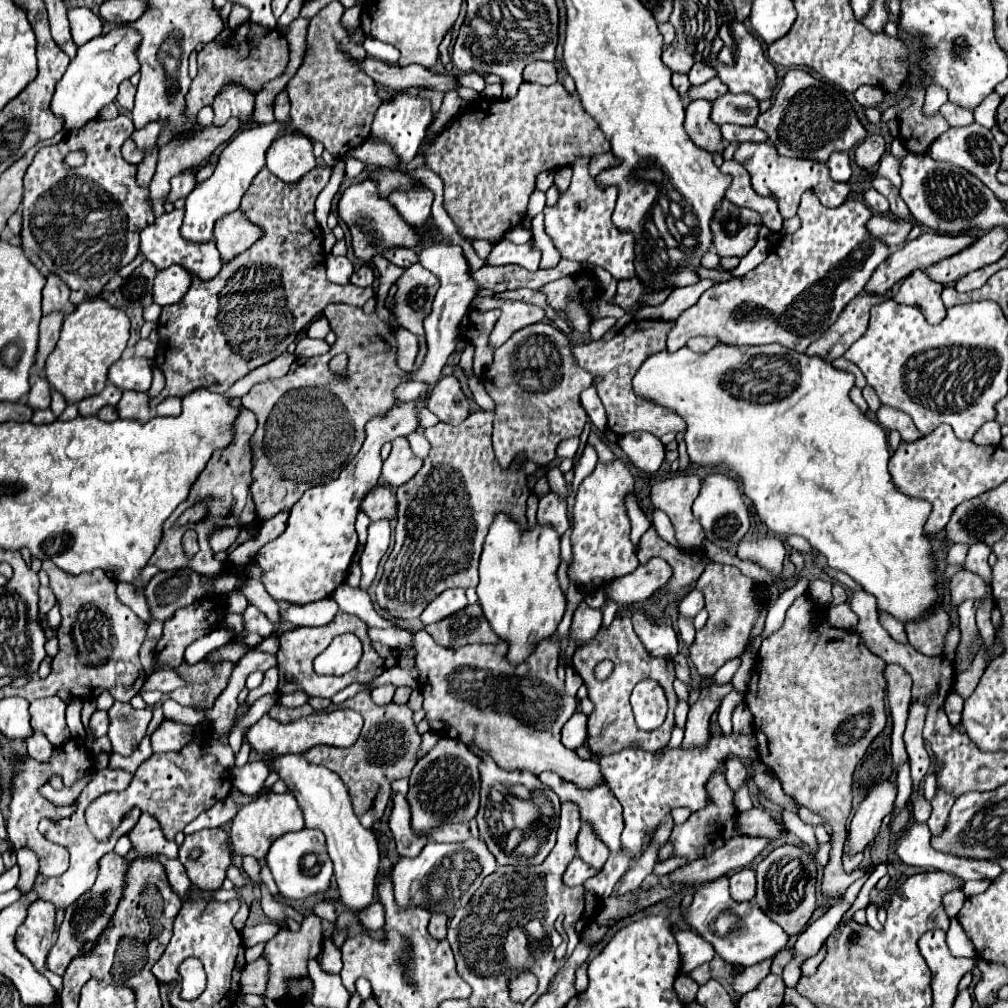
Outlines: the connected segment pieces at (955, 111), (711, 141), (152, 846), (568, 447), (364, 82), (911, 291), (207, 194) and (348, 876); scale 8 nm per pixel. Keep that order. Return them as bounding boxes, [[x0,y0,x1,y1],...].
[[939,103,975,127],[685,99,725,151],[127,813,177,859],[557,437,579,459],[287,1,381,153],[895,271,945,325],[181,123,285,243],[273,753,381,913]]

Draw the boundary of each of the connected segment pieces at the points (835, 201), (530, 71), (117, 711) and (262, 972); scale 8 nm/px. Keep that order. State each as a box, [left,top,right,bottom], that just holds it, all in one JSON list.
[[733,141,849,219],[523,61,557,85],[107,701,151,757],[241,957,267,993]]

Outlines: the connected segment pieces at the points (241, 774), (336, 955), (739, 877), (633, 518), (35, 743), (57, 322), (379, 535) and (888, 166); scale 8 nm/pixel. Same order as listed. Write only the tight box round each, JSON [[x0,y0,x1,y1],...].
[[233,759,269,795],[317,939,341,973],[729,869,755,901],[625,493,651,545],[27,731,55,763],[35,313,63,369],[359,519,391,591],[869,153,901,187]]

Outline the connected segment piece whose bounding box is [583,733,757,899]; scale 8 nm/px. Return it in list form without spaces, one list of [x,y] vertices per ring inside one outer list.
[[[713,733],[705,749],[691,749],[691,751],[657,751],[647,753],[639,749],[631,751],[619,751],[615,755],[607,755],[599,759],[601,773],[611,787],[613,795],[623,805],[623,817],[625,817],[625,829],[621,835],[623,849],[619,855],[607,859],[601,873],[587,879],[583,883],[585,891],[595,891],[599,897],[607,899],[613,895],[613,889],[619,881],[619,877],[627,871],[631,865],[633,855],[641,849],[643,837],[655,827],[655,823],[661,823],[667,813],[671,813],[675,807],[689,807],[691,811],[697,811],[705,803],[705,783],[715,767],[721,767],[723,761],[729,755],[736,755],[738,758],[755,759],[757,757],[757,743],[755,735],[717,735]]]

